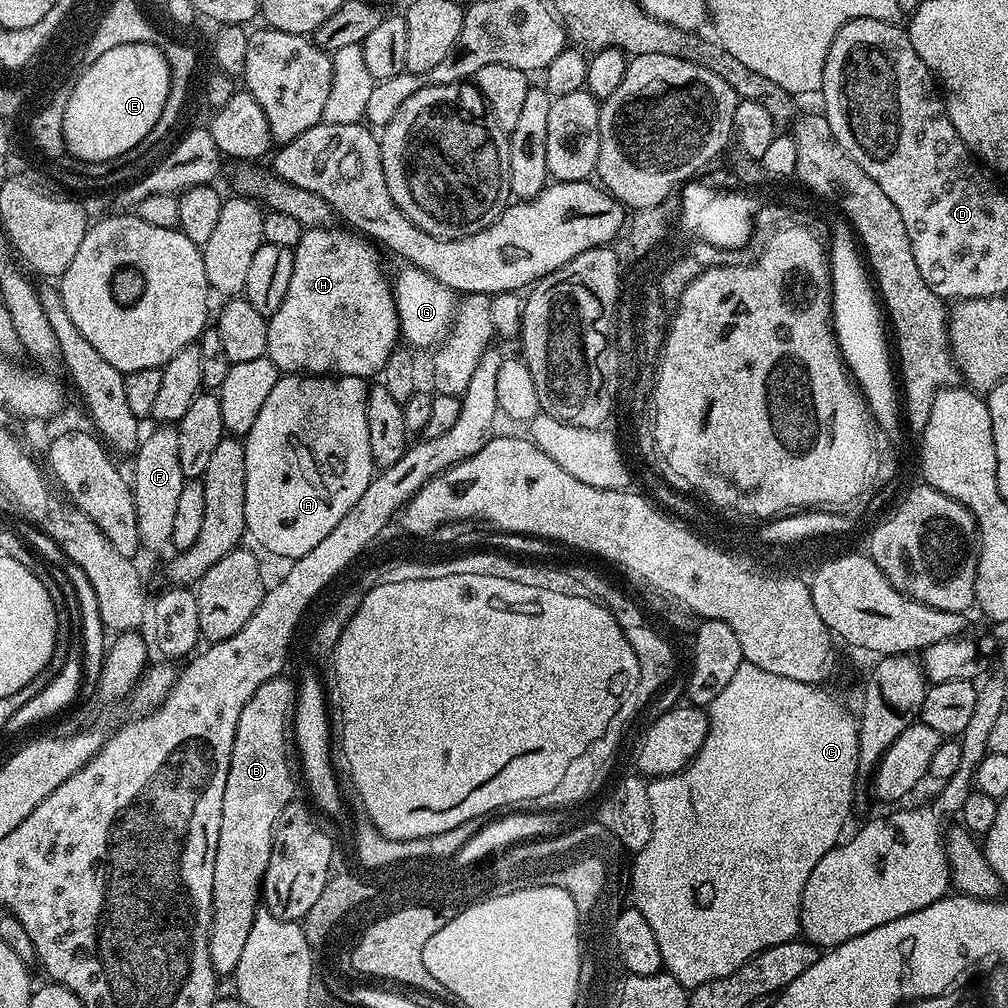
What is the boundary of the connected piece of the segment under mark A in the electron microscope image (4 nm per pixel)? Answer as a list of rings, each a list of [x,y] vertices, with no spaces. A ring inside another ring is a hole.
[[[284,374],[270,390],[254,426],[243,437],[246,450],[247,531],[276,556],[295,558],[310,554],[362,498],[370,486],[374,465],[370,454],[370,430],[366,430],[369,385],[362,376],[335,374]]]

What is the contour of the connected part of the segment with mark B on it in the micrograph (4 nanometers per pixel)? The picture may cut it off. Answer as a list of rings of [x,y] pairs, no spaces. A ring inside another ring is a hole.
[[[277,678],[275,680],[267,680],[262,686],[258,686],[258,690],[254,690],[254,698],[250,698],[250,702],[246,702],[242,714],[238,718],[238,730],[234,734],[234,746],[230,754],[230,770],[226,778],[226,794],[222,794],[222,826],[218,830],[218,850],[214,854],[214,892],[212,894],[212,925],[210,926],[210,938],[208,945],[210,946],[210,962],[214,966],[217,977],[231,977],[235,973],[238,966],[238,958],[242,958],[242,949],[246,946],[246,937],[250,935],[250,926],[254,926],[254,918],[258,911],[258,905],[262,900],[262,881],[264,871],[270,862],[270,850],[272,849],[272,835],[276,829],[278,818],[282,814],[282,810],[286,810],[286,806],[297,795],[296,784],[298,788],[298,776],[288,765],[288,748],[290,752],[290,725],[293,715],[296,711],[296,684],[293,681],[284,680],[285,678]]]

